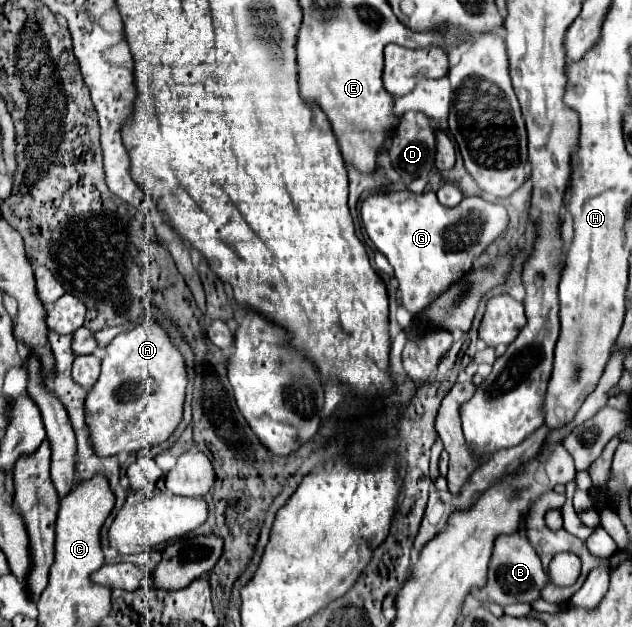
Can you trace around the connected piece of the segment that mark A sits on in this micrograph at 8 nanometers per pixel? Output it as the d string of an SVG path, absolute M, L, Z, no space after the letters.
M146 311L140 325L124 333L118 333L110 341L110 345L106 347L106 357L102 359L100 379L88 393L88 401L86 401L88 427L92 427L92 445L96 445L96 453L100 453L100 457L118 455L124 451L134 453L168 441L182 421L186 385L188 385L188 371L186 371L184 355L174 345L166 329L156 321L152 311Z

